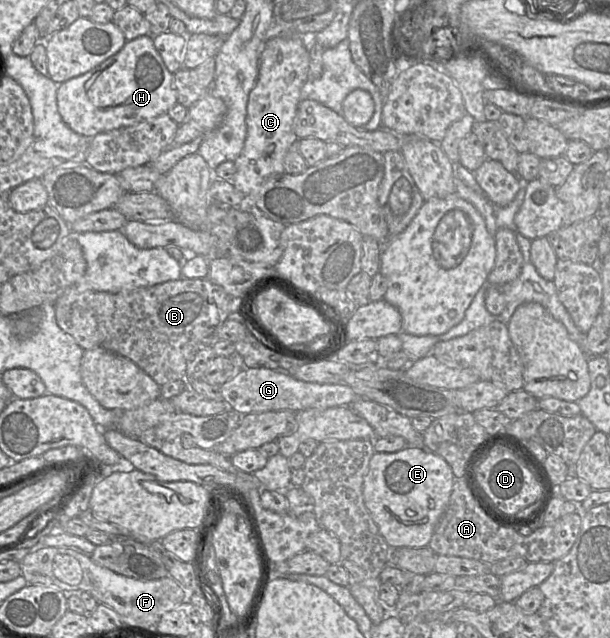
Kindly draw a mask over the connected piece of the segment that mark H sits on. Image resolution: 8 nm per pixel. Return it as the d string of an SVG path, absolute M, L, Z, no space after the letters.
M150 34L126 41L122 49L93 70L69 79L57 89L57 106L65 124L89 138L166 114L177 103L174 74L165 66Z

